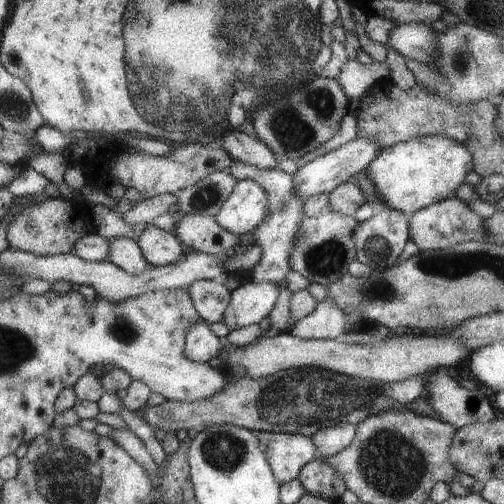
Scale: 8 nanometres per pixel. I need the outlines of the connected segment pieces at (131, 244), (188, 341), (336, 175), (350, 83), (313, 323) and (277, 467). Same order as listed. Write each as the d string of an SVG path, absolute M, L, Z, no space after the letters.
M130 236L112 240L112 256L110 260L128 270L130 274L142 274L151 265L142 254L141 245Z
M204 319L194 322L185 335L186 358L198 364L206 364L218 357L223 350L224 340L210 329L211 323Z
M372 138L355 139L343 144L340 148L328 152L325 156L308 162L306 165L300 166L299 171L292 175L292 186L294 186L294 194L302 200L306 200L317 194L331 192L339 184L348 182L350 176L358 174L361 170L368 167L369 162L376 158L376 154L381 150L380 144Z
M356 59L344 62L336 80L348 98L350 113L356 115L360 112L360 100L366 94L366 90L369 90L379 81L389 78L390 72L392 70L388 68L386 61L382 64L376 62L368 65L362 64Z
M322 298L317 304L316 310L312 314L308 314L304 318L301 318L298 322L295 322L296 326L290 330L290 334L294 337L308 339L335 339L339 334L348 330L348 324L350 320L346 314L334 304L332 298Z
M258 431L258 440L262 447L264 456L269 460L270 468L274 471L274 476L278 482L289 483L295 478L299 478L300 472L309 462L312 462L317 456L317 445L312 437L304 436L303 434L282 433Z

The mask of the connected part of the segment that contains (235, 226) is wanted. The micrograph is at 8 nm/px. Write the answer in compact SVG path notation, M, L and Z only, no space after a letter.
M251 178L239 179L232 194L216 214L216 222L238 236L253 230L269 210L266 189Z

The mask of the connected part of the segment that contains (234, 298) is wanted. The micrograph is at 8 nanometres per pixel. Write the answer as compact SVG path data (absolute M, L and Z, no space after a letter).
M251 280L247 282L242 282L233 291L231 291L231 298L228 306L226 307L224 318L222 318L222 323L228 326L228 330L237 330L238 328L243 328L244 326L249 326L250 324L259 324L262 318L268 316L274 308L274 304L278 300L280 290L278 286L273 282L252 282Z

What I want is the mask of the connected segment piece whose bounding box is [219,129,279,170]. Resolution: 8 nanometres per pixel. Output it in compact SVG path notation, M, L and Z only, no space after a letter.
M238 129L226 132L219 147L224 148L234 160L237 159L262 170L272 170L278 166L278 156L264 142Z

